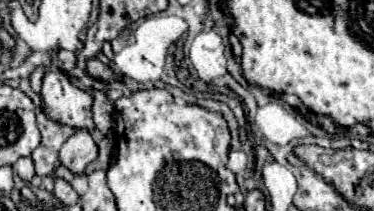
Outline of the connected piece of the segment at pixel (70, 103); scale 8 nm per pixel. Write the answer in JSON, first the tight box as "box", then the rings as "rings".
{"box":[42,71,94,129],"rings":[[[48,71],[42,79],[42,103],[50,119],[76,127],[94,129],[92,95],[70,83],[66,73]]]}

